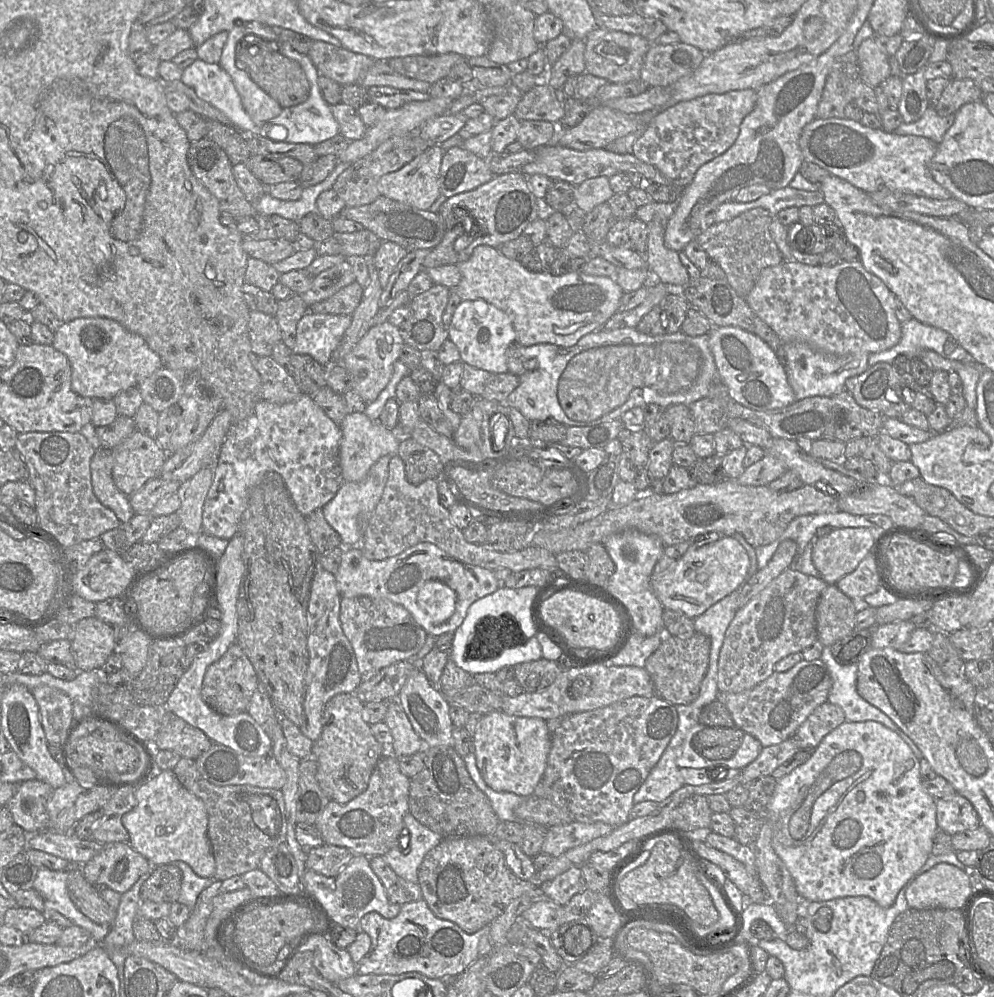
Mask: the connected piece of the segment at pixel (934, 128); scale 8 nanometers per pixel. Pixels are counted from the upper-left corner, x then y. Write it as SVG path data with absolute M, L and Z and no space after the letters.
M928 107L922 118L913 123L902 123L894 133L928 138L939 144L955 120L955 114L941 117L933 107Z

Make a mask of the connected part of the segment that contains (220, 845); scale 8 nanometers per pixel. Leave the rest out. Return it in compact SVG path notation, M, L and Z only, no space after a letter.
M181 757L173 771L181 785L204 803L208 816L208 839L215 859L214 879L223 881L259 868L268 849L286 842L286 808L282 790L250 785L216 786L201 776L195 760L190 758Z

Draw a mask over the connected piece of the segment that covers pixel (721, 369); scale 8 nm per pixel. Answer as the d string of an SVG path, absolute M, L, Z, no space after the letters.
M712 327L709 347L720 382L737 403L753 410L769 411L785 408L796 401L783 364L760 337L737 327Z

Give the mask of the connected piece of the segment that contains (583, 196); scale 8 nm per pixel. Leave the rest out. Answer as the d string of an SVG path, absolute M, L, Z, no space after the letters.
M600 176L585 180L574 188L574 203L581 213L589 213L601 203L608 202L613 196L609 178Z

